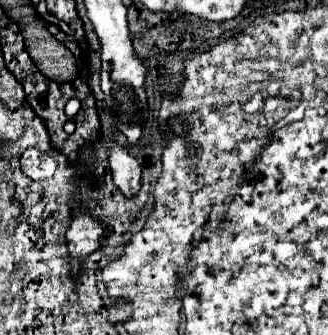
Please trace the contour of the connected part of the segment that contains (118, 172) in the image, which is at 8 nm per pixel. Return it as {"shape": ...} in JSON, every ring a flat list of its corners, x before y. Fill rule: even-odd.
{"shape":[[110,144,110,170,114,176,114,184,126,198,134,198,140,192,142,168,118,144]]}

